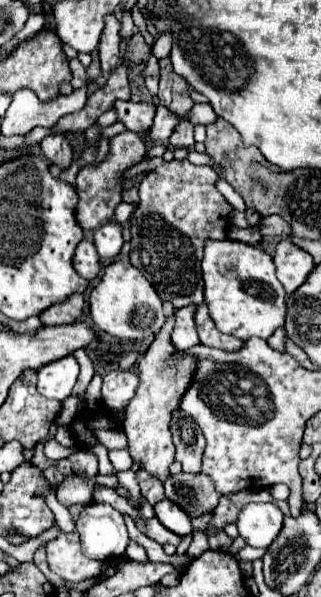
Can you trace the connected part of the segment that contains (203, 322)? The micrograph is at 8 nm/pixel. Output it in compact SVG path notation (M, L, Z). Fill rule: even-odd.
M201 304L197 308L197 314L195 314L195 322L197 322L197 332L199 332L199 340L201 344L205 346L213 346L213 348L221 348L221 350L239 350L245 342L239 340L239 338L233 338L229 334L223 334L217 330L217 326L213 324L209 312L207 312L207 306Z

